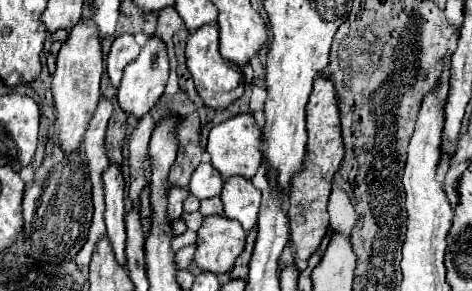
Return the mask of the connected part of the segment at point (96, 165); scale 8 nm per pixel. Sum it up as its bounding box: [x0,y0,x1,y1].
[76,96,114,268]

